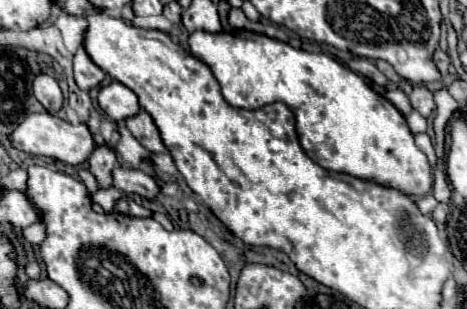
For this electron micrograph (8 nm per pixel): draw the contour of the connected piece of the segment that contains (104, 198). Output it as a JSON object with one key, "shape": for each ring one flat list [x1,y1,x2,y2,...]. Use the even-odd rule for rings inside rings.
{"shape":[[111,187,111,189,99,189,99,191,93,195,93,201,99,203,99,205,103,207,103,211,109,213,109,211,113,211,115,201,121,199,121,197,123,197,123,193,117,191,115,187]]}

